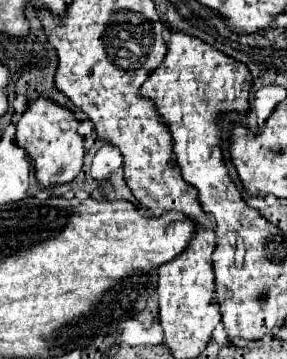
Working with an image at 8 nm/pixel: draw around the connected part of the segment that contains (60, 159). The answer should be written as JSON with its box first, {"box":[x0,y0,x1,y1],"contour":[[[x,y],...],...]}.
{"box":[17,97,83,185],"contour":[[[39,97],[33,101],[17,123],[17,145],[27,151],[35,165],[35,177],[41,185],[71,183],[83,167],[83,137],[77,133],[77,119],[65,107],[55,105],[51,99]]]}

